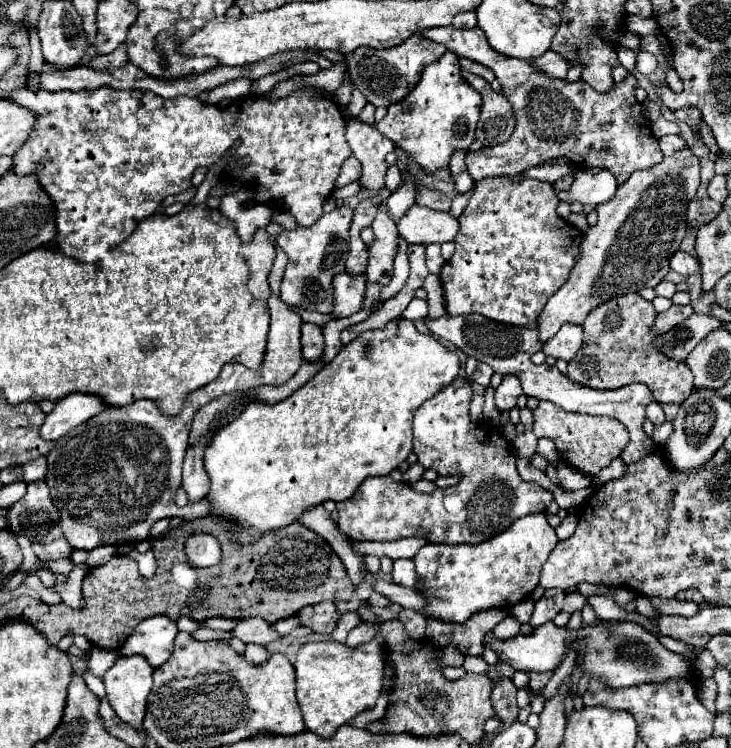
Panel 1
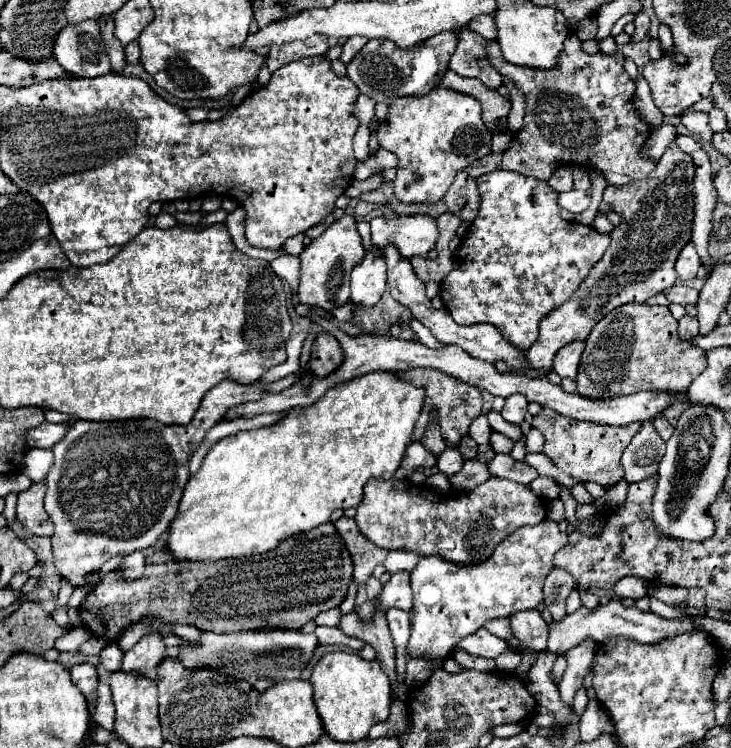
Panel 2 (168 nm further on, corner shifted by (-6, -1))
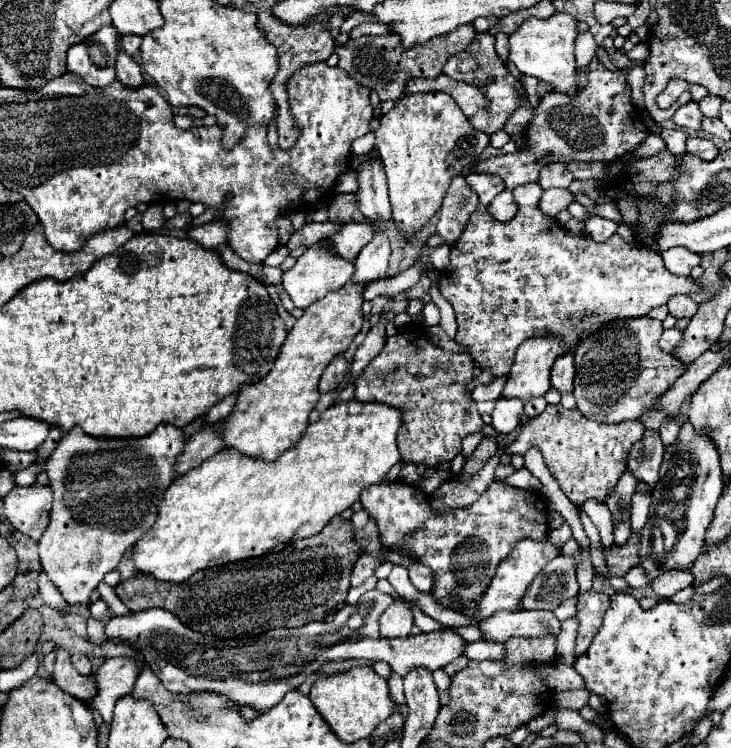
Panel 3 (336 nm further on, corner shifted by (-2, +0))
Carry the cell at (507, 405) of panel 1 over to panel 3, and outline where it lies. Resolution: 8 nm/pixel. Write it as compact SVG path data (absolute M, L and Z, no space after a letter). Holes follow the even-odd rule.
M497 399L493 409L493 429L501 435L513 433L523 417L523 403L519 399Z

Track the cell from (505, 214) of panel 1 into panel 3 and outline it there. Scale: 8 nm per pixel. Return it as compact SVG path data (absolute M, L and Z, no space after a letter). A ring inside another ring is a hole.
M469 173L467 183L477 193L479 207L471 215L461 239L451 245L451 263L443 269L443 273L439 273L437 285L457 315L459 331L455 341L467 347L475 365L481 371L489 369L495 379L509 375L517 347L531 337L555 335L567 345L567 353L575 353L579 341L597 333L605 323L615 319L645 317L651 309L665 305L673 295L691 295L701 291L701 285L693 277L677 277L669 273L663 267L659 253L649 249L631 249L619 235L613 235L611 241L605 243L595 243L585 235L569 235L563 225L539 211L537 203L543 193L539 183L527 183L513 189L519 211L507 223L493 219L487 211L493 197L505 189L503 179L487 173Z

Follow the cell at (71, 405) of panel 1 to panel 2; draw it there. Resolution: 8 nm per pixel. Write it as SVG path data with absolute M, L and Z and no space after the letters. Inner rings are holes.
M43 422L41 426L27 432L27 444L31 448L53 448L57 442L61 442L65 438L71 424L73 422L63 422L63 424Z

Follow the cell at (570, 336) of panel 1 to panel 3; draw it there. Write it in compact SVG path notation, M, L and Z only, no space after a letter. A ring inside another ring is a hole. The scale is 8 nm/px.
M561 355L551 369L551 387L557 389L561 395L563 393L571 393L571 385L573 385L573 377L575 377L575 365L573 365L573 355Z

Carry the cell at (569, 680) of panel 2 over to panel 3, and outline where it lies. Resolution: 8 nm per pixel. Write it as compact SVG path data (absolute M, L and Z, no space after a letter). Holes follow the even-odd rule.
M585 591L577 593L577 621L579 621L579 631L577 631L577 655L589 649L595 633L601 627L603 615L609 607L609 595L597 593L597 591Z

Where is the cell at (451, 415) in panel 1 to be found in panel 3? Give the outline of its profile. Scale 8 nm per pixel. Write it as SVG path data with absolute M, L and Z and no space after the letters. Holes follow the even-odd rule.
M493 481L491 487L471 505L465 509L451 509L445 515L437 515L429 507L427 495L405 483L381 483L371 485L361 493L363 509L377 521L379 535L383 545L391 545L395 549L411 549L415 553L415 559L423 565L429 565L433 569L433 587L431 595L437 603L441 603L447 609L459 611L459 605L471 603L471 599L483 597L487 591L487 585L491 583L491 577L495 577L495 569L503 557L511 553L517 541L521 539L545 539L549 533L547 525L547 505L539 493L523 491L519 487L511 487L501 481Z

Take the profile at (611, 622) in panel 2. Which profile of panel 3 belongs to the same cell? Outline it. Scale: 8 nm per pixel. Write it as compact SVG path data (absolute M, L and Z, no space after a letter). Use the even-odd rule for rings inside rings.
M511 611L511 613L495 613L495 617L487 617L479 621L479 631L485 641L491 643L505 643L511 637L543 637L543 635L557 635L559 633L559 619L551 611Z

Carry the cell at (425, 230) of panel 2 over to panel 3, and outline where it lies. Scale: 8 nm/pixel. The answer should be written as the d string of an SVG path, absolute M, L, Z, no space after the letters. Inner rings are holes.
M345 223L337 233L327 237L335 253L339 253L343 259L353 261L355 255L373 239L373 231L367 223Z

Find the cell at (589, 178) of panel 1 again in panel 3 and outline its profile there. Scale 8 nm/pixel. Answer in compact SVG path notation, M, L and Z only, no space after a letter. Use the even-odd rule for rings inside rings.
M547 189L539 199L539 209L547 217L555 217L559 211L567 209L571 201L575 201L575 197L567 189Z

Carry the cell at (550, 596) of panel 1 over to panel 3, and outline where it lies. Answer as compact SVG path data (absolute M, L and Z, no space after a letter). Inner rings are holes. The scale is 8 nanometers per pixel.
M565 599L553 613L559 621L565 621L565 619L573 617L575 615L575 599Z

